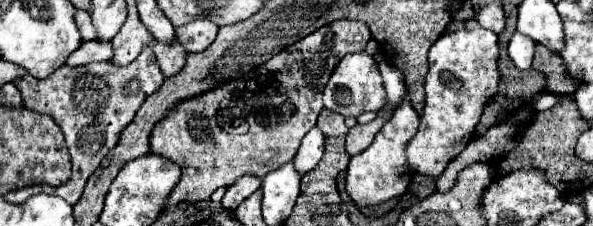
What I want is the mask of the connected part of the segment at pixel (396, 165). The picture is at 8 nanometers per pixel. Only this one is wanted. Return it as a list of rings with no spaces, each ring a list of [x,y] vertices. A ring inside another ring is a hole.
[[[405,93],[393,117],[381,127],[373,143],[363,153],[351,157],[347,169],[347,193],[351,195],[357,207],[379,205],[405,193],[413,177],[413,169],[405,159],[405,143],[409,143],[409,139],[413,139],[413,135],[417,133],[417,123],[419,123],[419,115],[411,105],[409,93]]]

